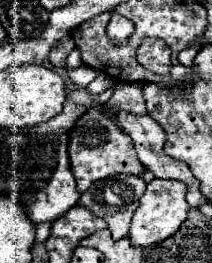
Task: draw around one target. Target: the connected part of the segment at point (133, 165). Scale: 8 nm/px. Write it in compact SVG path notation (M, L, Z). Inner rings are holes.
M90 109L84 117L80 117L78 125L72 131L70 139L70 163L72 163L72 173L78 183L78 191L84 193L94 181L114 177L120 173L130 173L130 175L140 175L144 173L142 163L136 157L136 151L130 143L130 137L120 131L108 117L104 117L102 111Z

